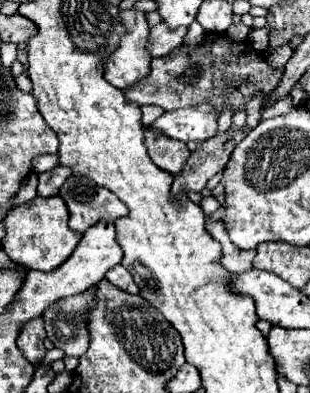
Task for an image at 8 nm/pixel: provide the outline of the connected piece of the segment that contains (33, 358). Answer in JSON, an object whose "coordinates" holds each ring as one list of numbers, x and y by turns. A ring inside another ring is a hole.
{"coordinates":[[35,318,25,322,19,328,19,338,17,338,17,346,19,350,25,354,25,358,35,366,39,364,39,360,43,358,43,354,47,352,43,346,45,340,45,326,43,326,43,318]]}

